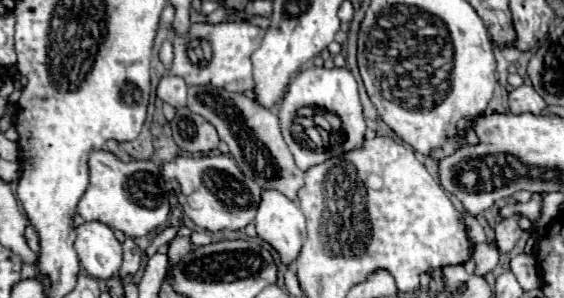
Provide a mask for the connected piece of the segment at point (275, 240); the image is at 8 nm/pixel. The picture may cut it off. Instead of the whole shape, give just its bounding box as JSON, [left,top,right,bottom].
[256,190,306,266]

